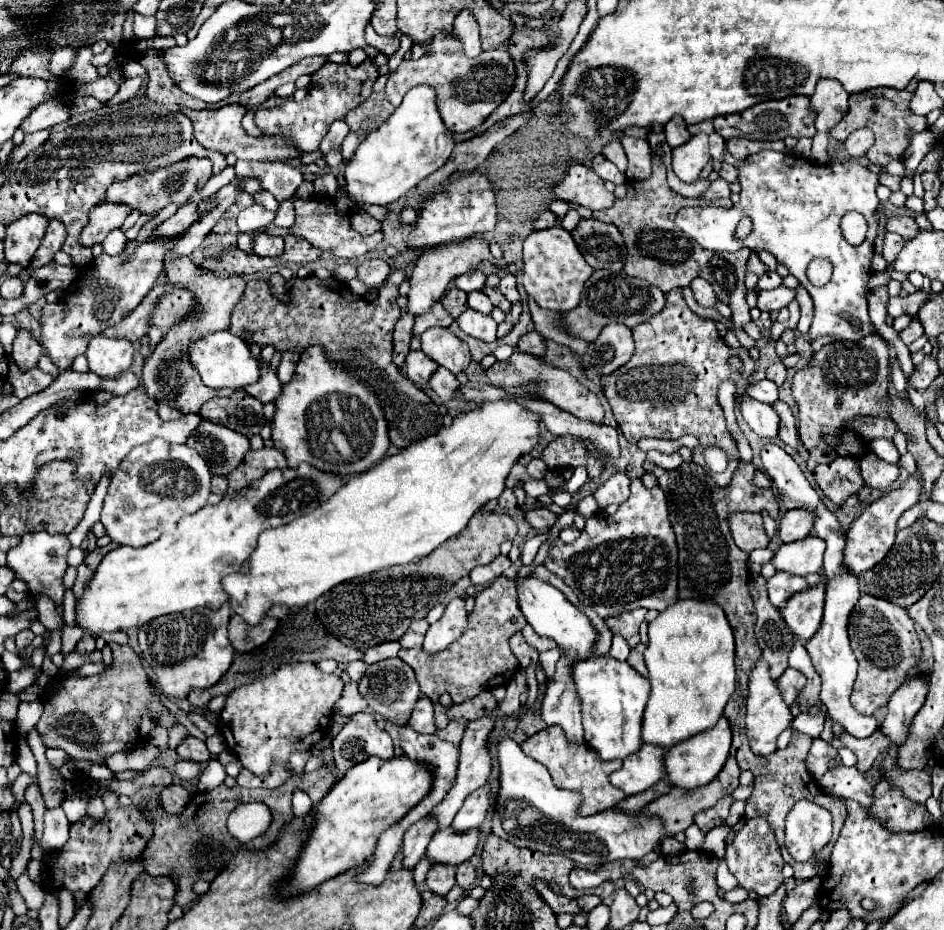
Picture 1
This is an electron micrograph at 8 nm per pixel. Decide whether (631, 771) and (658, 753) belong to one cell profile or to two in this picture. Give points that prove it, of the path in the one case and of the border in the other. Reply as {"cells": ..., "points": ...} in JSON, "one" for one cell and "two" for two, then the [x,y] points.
{"cells":"one","points":[[646,764]]}

